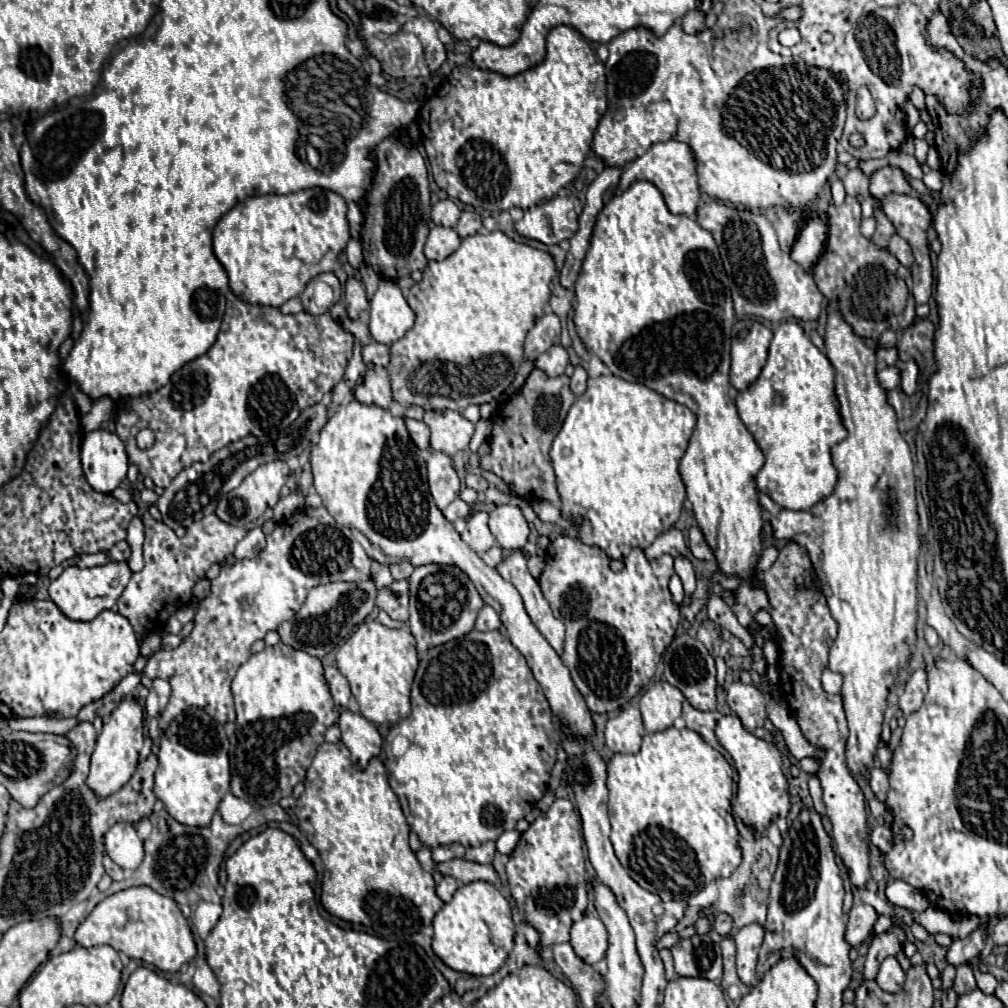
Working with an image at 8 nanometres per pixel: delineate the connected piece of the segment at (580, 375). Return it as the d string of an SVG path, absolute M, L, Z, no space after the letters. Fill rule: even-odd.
M578 365L578 367L574 369L572 377L570 377L570 389L572 389L572 393L574 393L576 397L580 397L580 395L584 393L584 389L586 389L586 381L588 381L588 375L586 375L584 367Z

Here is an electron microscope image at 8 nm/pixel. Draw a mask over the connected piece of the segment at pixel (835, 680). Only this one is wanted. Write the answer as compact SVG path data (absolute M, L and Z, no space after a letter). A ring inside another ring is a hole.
M824 669L822 673L821 683L824 685L824 691L826 693L840 693L842 686L842 676L830 669Z

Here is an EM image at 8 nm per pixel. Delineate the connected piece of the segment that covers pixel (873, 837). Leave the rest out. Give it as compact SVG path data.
M878 825L873 828L869 835L869 840L877 846L882 853L888 853L892 848L892 832L885 825Z

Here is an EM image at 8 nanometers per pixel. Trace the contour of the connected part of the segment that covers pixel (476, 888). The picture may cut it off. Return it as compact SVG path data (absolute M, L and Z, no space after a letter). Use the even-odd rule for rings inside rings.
M486 881L460 885L450 903L434 917L432 949L454 971L470 975L492 975L498 971L514 945L514 921L506 897Z

